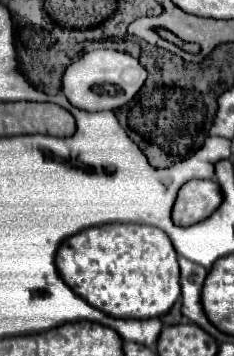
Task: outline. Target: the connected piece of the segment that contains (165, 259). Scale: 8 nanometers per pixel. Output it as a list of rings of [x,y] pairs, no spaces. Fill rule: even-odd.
[[[114,223],[84,229],[60,245],[56,267],[76,295],[112,317],[160,317],[180,297],[178,253],[170,237],[152,225]]]

